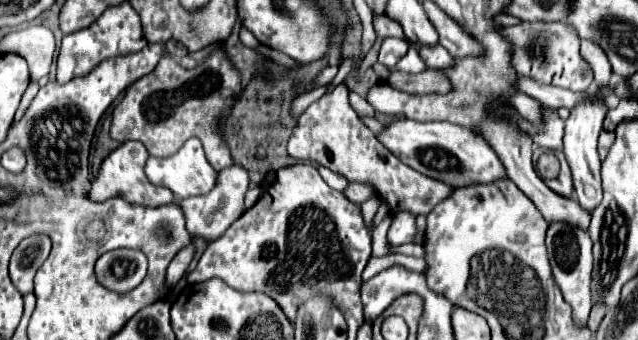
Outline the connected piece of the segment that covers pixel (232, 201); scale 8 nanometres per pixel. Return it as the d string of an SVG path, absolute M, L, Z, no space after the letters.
M229 166L219 172L217 186L209 194L181 200L179 206L185 212L189 234L203 238L209 244L215 242L225 232L225 228L243 214L243 194L247 192L247 188L249 188L249 172L243 166Z

